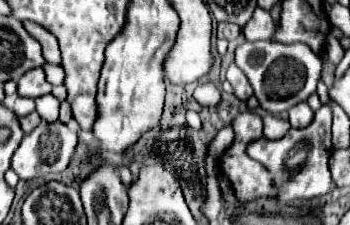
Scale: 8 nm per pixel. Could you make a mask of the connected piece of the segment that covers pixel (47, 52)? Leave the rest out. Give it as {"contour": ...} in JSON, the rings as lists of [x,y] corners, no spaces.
{"contour":[[[23,22],[25,30],[29,30],[31,36],[35,36],[41,46],[43,46],[43,56],[49,64],[61,64],[61,54],[59,54],[59,44],[57,44],[57,38],[47,32],[43,26],[35,24],[35,22]]]}

